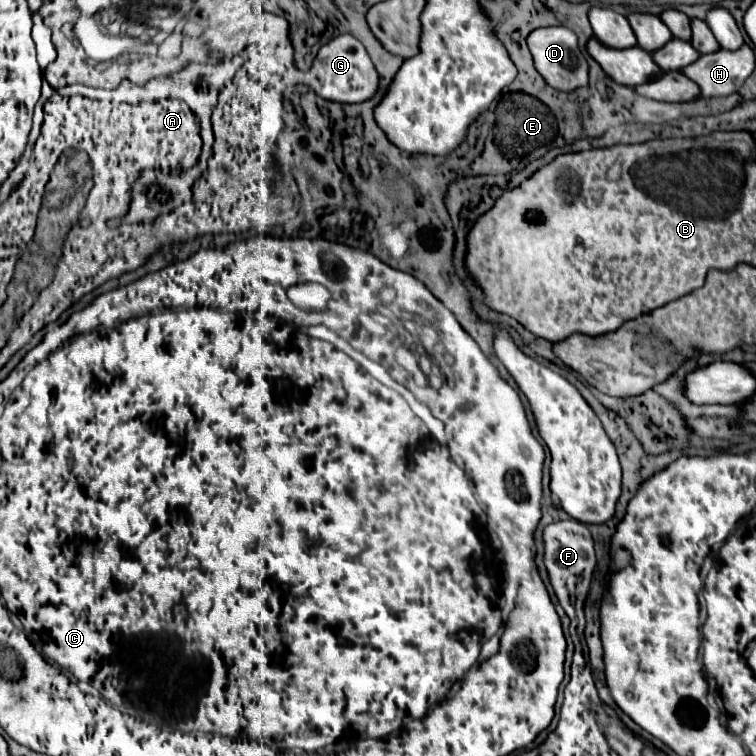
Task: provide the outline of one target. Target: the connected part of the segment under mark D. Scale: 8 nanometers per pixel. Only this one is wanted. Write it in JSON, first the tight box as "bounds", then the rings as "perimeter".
{"bounds":[528,27,588,91],"perimeter":[[[538,27],[528,39],[528,49],[534,57],[534,65],[544,81],[558,91],[576,91],[579,87],[588,85],[588,63],[584,55],[578,51],[576,35],[566,27]]]}

